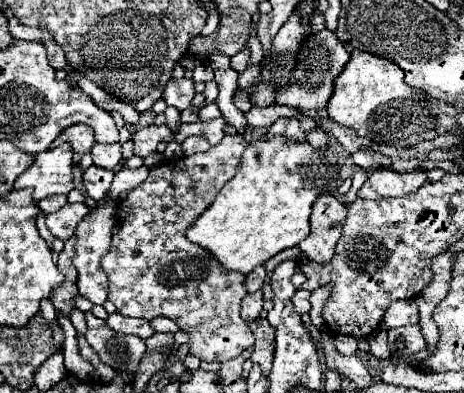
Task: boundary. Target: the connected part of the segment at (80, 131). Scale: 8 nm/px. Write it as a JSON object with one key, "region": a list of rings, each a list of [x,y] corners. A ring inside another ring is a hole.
{"region":[[[71,125],[67,127],[55,141],[53,147],[59,147],[61,143],[71,143],[73,147],[73,161],[77,163],[85,153],[91,151],[93,143],[95,143],[95,133],[91,131],[89,125]]]}

